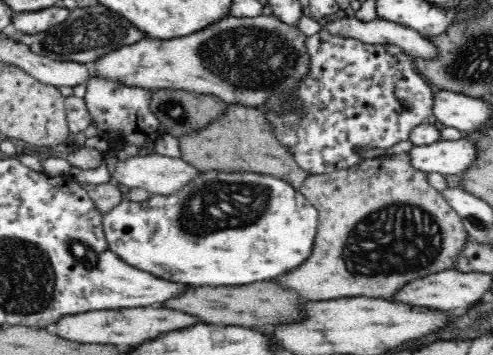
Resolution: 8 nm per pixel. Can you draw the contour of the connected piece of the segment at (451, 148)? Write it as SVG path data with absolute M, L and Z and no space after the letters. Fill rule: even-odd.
M462 138L456 141L439 140L433 144L415 146L409 150L411 166L427 173L438 172L443 174L459 175L467 170L477 151L473 142Z

